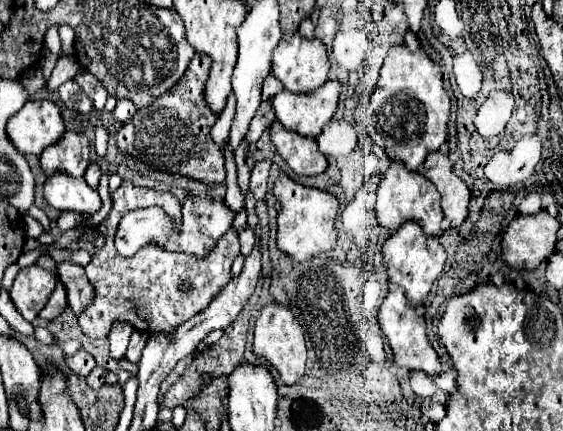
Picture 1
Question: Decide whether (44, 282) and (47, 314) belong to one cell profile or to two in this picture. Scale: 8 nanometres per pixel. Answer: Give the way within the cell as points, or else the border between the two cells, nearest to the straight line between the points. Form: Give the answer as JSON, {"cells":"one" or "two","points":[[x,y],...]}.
{"cells":"two","points":[[38,317],[42,308],[48,303],[52,292],[56,289],[57,283],[59,283]]}

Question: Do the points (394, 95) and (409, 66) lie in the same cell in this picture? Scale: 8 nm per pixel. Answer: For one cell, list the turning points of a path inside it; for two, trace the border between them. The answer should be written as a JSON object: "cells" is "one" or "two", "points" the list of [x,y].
{"cells":"one","points":[[398,78]]}

